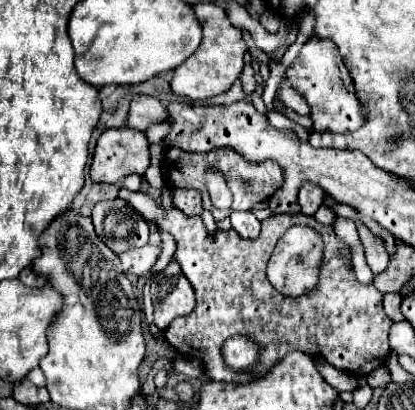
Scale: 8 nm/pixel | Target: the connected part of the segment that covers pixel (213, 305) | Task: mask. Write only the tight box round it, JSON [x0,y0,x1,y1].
[117,188,393,384]

